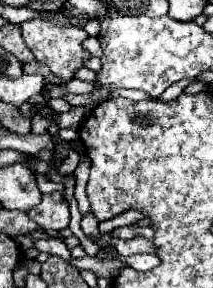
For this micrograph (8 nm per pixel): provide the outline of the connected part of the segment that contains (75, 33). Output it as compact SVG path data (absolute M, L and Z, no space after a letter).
M40 18L24 22L20 28L22 28L24 42L30 46L30 50L38 58L38 62L46 64L50 68L50 72L54 76L58 76L64 84L68 84L76 76L76 72L86 66L90 52L84 50L84 46L82 46L82 40L88 38L84 28L80 28L80 26L54 26L50 22L40 20Z

